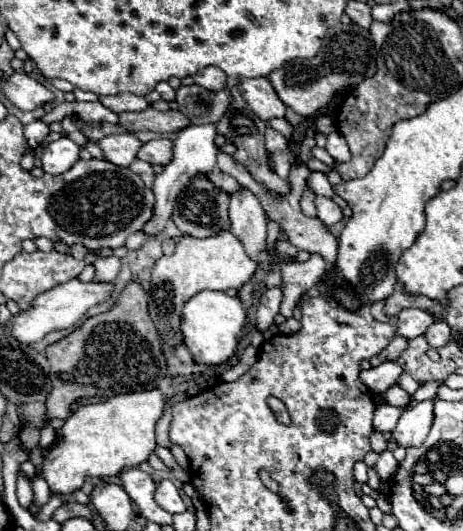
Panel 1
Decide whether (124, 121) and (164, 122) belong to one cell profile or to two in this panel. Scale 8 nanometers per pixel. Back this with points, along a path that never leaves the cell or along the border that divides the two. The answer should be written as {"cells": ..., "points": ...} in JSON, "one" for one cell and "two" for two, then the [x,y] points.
{"cells":"one","points":[[144,122]]}

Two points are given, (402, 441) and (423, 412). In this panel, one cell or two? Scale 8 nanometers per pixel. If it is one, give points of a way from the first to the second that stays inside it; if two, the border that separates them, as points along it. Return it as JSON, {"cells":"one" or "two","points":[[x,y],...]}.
{"cells":"one","points":[[410,425]]}

